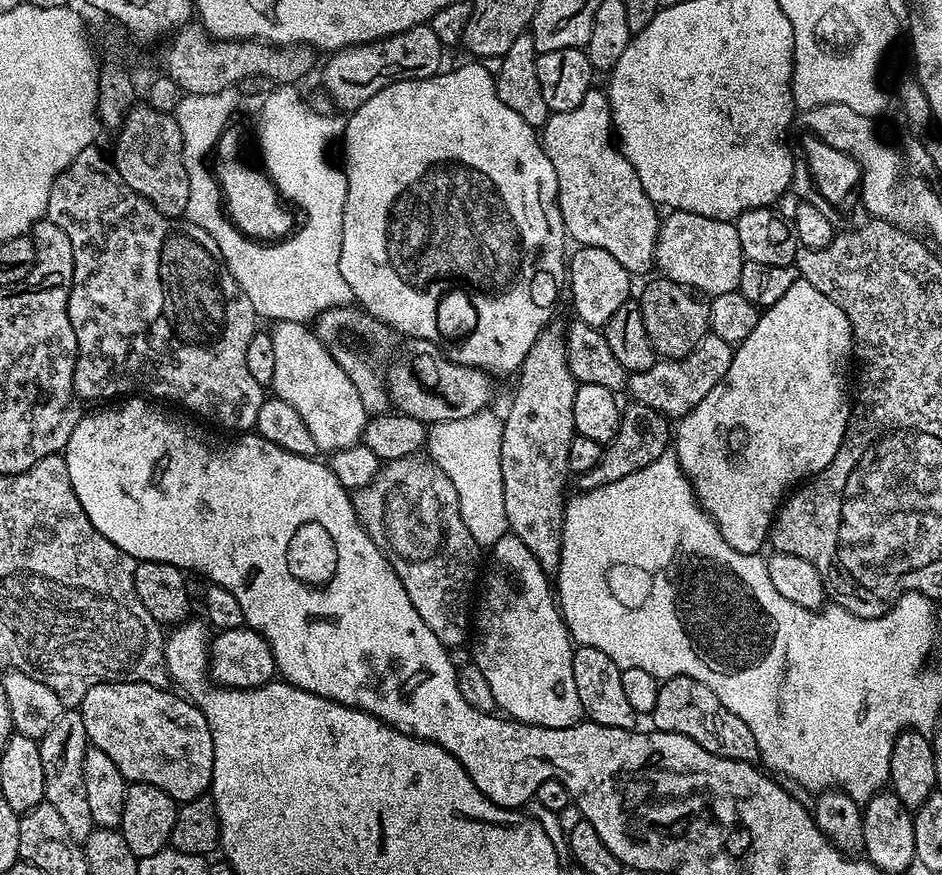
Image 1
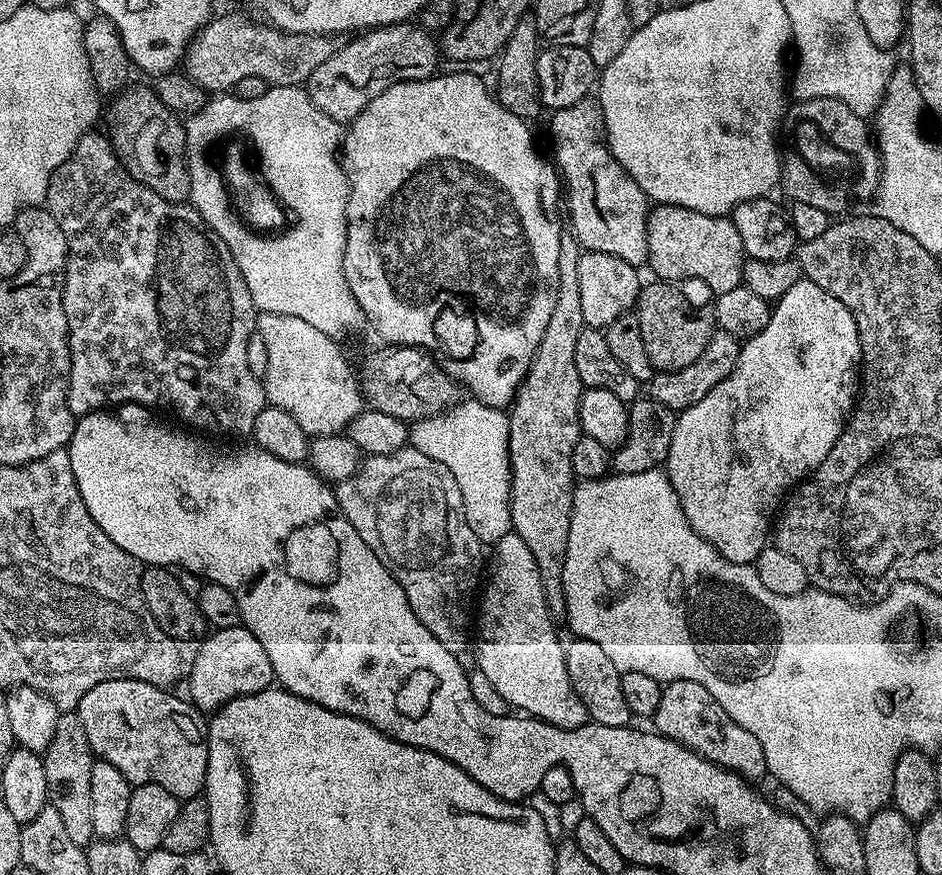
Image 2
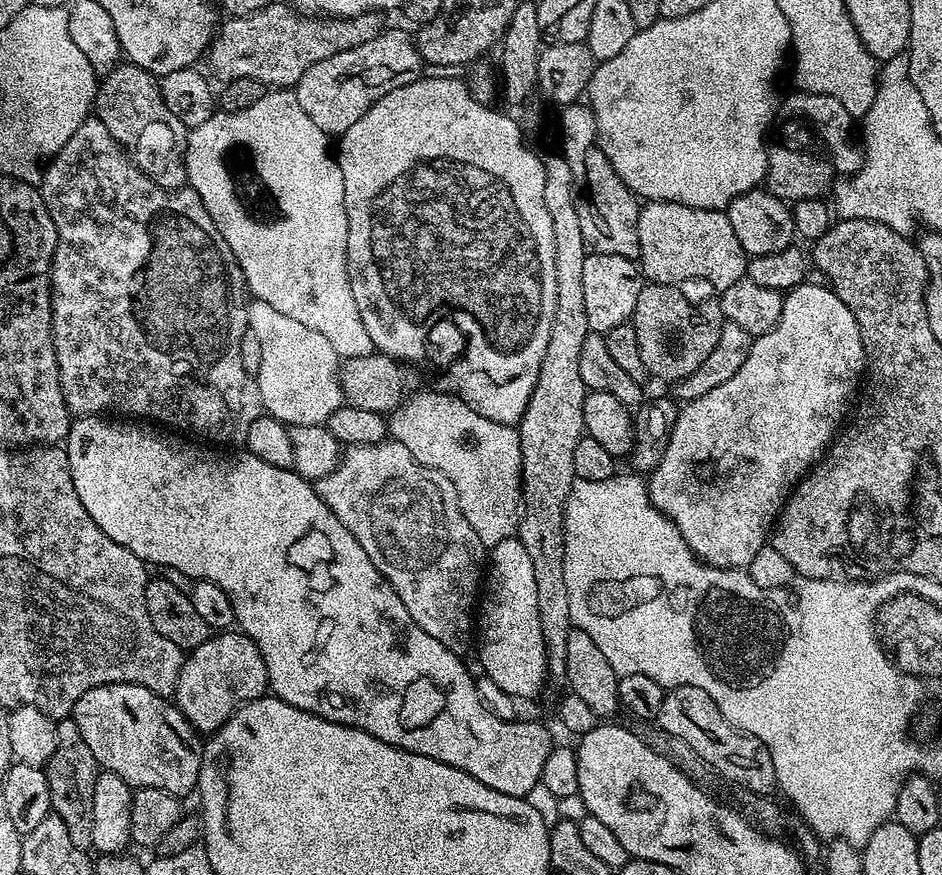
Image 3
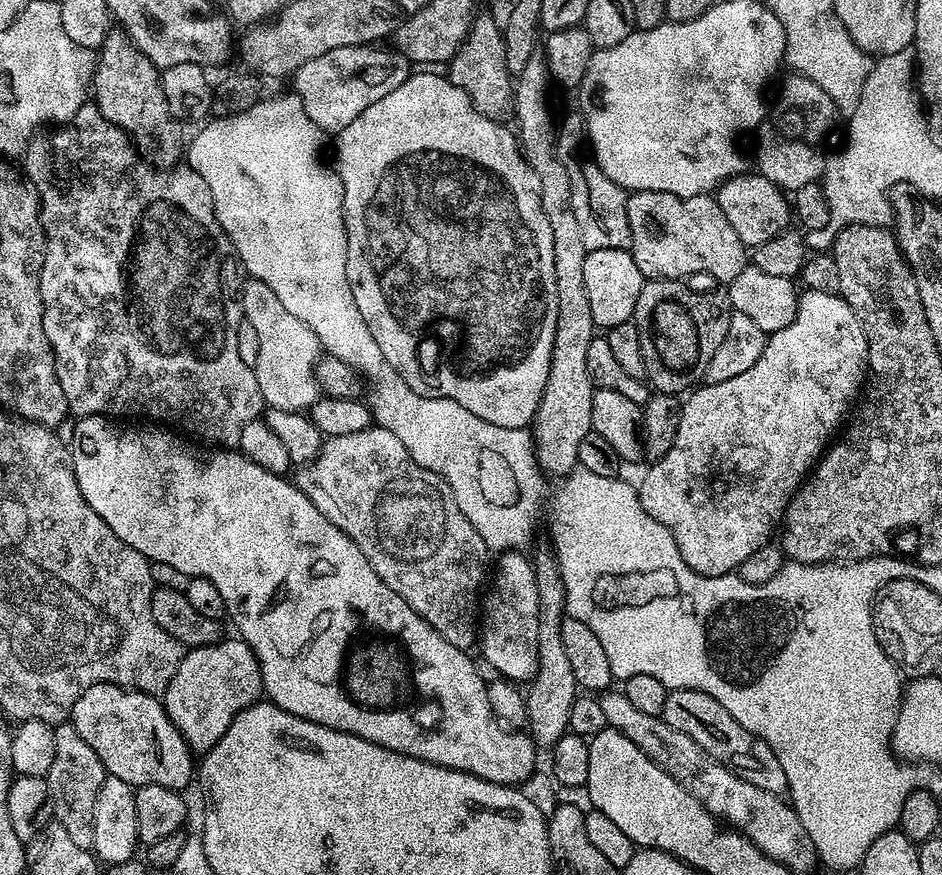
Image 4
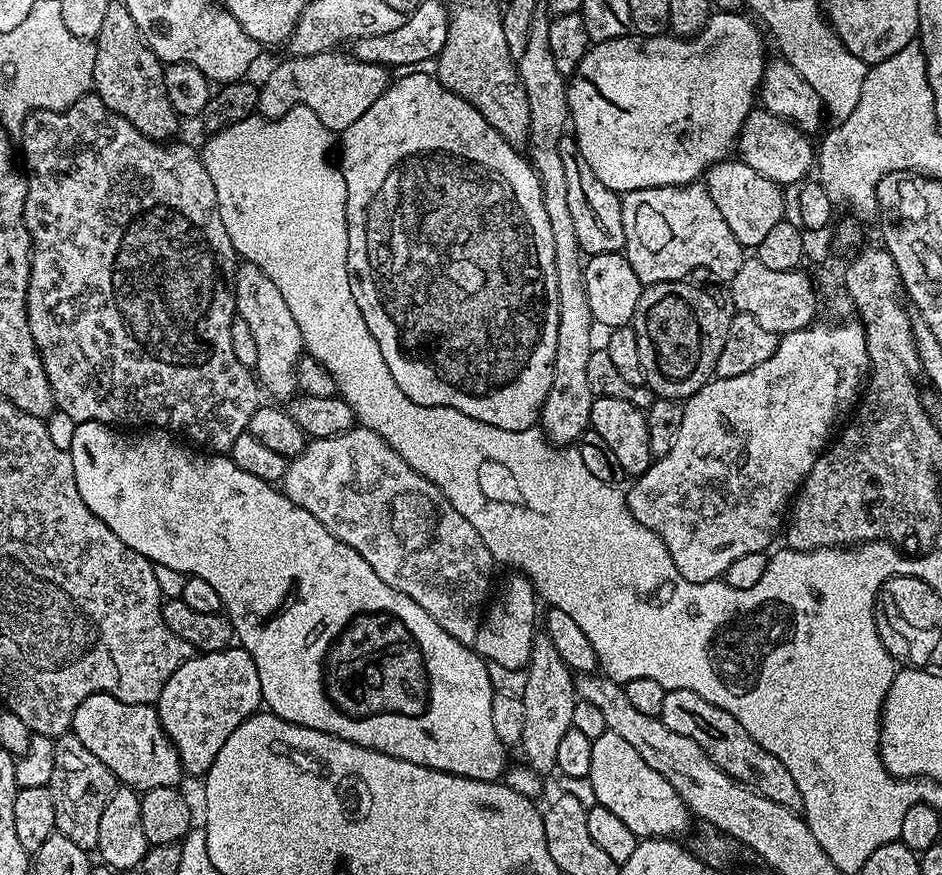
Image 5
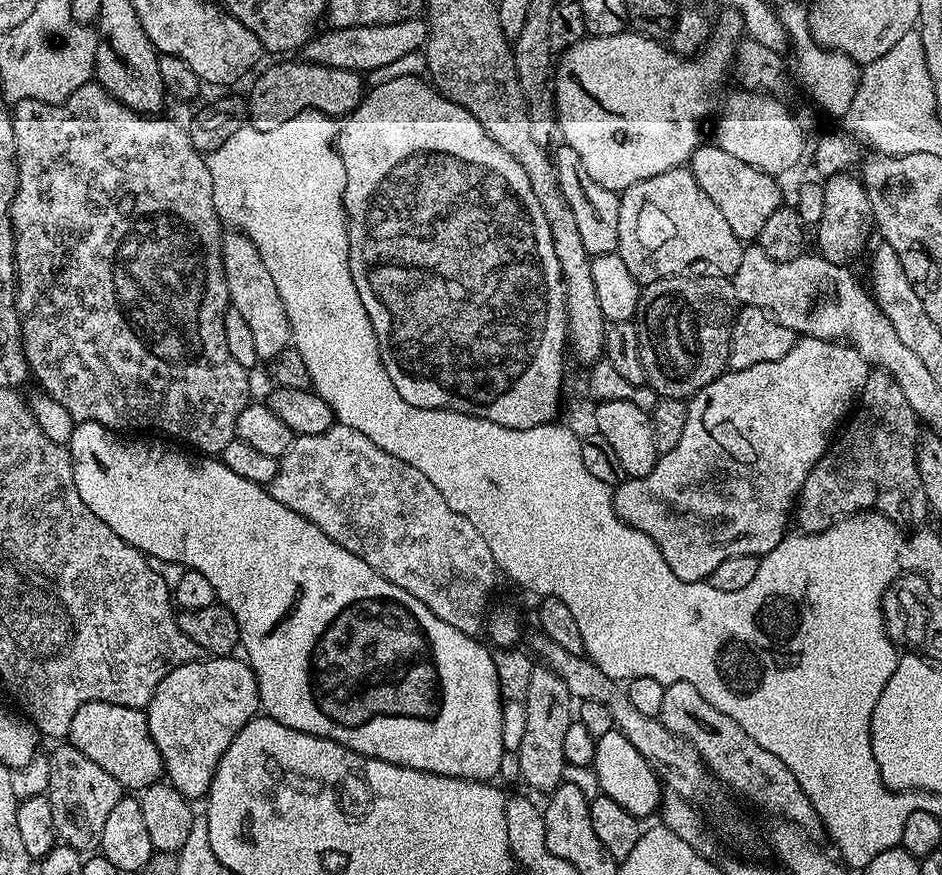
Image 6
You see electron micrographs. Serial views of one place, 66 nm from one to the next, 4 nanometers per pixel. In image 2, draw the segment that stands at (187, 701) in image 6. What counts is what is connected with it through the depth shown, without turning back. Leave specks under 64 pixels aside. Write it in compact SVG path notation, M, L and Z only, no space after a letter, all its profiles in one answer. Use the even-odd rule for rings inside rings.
M241 626L215 629L199 641L198 647L200 649L192 660L192 669L189 672L187 669L186 672L186 696L201 713L215 713L216 709L229 704L235 696L249 696L273 687L270 658L262 642L258 642L258 638L254 638L254 634L250 634L248 628Z

